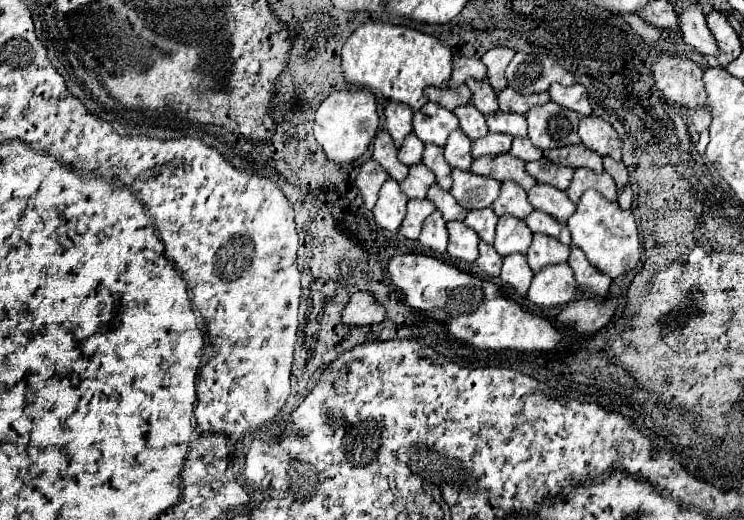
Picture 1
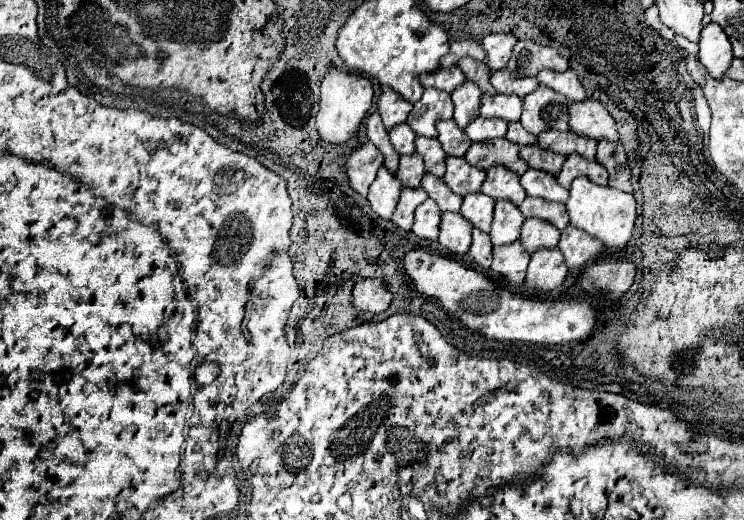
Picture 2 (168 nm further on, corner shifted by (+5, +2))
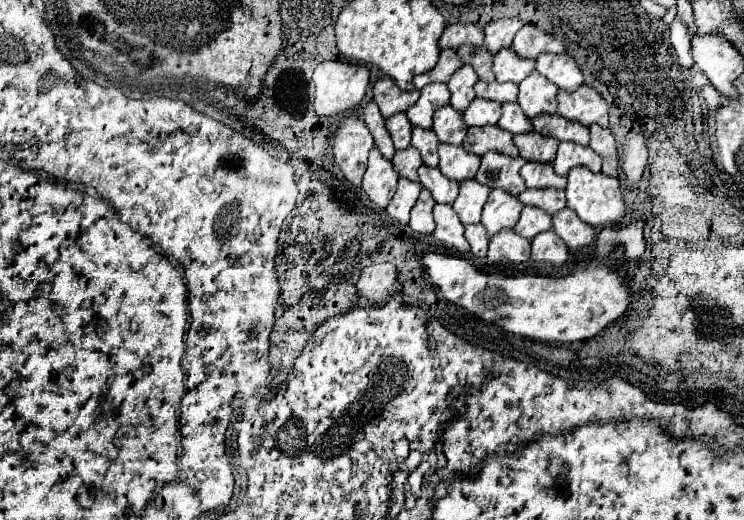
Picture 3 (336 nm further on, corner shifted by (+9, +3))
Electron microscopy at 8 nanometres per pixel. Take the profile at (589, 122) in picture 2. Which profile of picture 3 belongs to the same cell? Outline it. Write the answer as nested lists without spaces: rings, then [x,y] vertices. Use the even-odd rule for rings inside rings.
[[[581,85],[577,91],[567,93],[559,91],[559,115],[571,121],[577,121],[585,127],[597,123],[601,127],[609,127],[609,107],[603,97],[591,89],[589,85]]]

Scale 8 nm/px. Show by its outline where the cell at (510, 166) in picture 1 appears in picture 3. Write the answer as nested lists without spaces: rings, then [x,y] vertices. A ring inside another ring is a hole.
[[[469,127],[463,139],[463,149],[467,153],[483,157],[487,151],[497,151],[509,157],[519,157],[517,147],[513,145],[513,135],[501,131],[501,127]]]

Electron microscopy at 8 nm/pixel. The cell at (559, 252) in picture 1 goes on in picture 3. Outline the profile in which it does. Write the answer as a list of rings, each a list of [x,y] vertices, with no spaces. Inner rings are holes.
[[[523,207],[521,217],[513,231],[525,239],[533,239],[535,235],[551,229],[551,217],[543,211],[537,211],[537,207]]]

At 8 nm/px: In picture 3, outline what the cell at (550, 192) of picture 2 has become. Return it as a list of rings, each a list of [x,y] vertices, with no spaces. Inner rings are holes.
[[[525,163],[521,177],[529,189],[565,189],[567,177],[557,177],[551,163]]]

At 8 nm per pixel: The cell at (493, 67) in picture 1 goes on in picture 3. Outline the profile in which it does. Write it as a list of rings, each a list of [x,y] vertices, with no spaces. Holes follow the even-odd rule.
[[[499,19],[485,27],[485,47],[491,55],[499,53],[505,47],[511,47],[515,33],[523,27],[519,19]]]

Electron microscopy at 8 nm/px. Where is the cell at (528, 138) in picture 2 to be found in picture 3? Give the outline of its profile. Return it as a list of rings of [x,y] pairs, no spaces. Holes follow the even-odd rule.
[[[505,103],[503,105],[503,115],[499,119],[501,129],[513,133],[513,135],[521,135],[521,133],[531,133],[533,125],[529,119],[525,119],[521,107],[517,107],[517,103]]]

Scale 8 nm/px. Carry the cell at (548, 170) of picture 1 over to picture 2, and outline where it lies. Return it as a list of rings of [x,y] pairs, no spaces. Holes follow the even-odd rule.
[[[533,144],[529,148],[521,148],[521,158],[531,168],[551,172],[553,176],[557,176],[561,172],[561,166],[565,162],[565,156],[555,154],[555,152],[549,152],[549,150],[543,150],[543,148],[539,148],[539,144]]]

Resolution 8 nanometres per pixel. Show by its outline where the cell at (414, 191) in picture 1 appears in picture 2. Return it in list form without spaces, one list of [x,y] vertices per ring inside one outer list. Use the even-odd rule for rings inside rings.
[[[419,154],[401,156],[399,170],[395,174],[403,182],[403,186],[407,186],[407,188],[419,188],[421,186],[421,178],[425,174],[425,166],[423,166],[421,156]]]

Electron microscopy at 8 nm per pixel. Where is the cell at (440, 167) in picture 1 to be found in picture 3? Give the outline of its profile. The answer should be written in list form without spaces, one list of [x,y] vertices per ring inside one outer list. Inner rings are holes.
[[[415,127],[415,129],[413,129],[411,145],[421,153],[423,165],[427,165],[427,167],[437,167],[437,165],[439,165],[439,157],[437,157],[437,147],[439,147],[439,143],[437,143],[437,137],[433,135],[431,129]]]

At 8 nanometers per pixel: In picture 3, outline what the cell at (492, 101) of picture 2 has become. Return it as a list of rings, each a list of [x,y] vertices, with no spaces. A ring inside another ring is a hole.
[[[477,81],[475,93],[479,99],[489,99],[497,103],[515,103],[517,101],[517,85],[515,83],[481,83]]]

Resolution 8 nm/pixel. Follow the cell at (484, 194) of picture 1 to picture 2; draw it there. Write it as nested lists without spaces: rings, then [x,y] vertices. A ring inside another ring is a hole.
[[[447,156],[445,162],[447,162],[447,172],[443,180],[453,192],[465,196],[469,192],[481,190],[481,184],[485,180],[483,168],[473,168],[463,156]]]

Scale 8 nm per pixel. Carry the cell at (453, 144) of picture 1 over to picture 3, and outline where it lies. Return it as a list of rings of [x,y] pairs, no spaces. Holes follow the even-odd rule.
[[[451,105],[441,107],[433,115],[433,131],[439,139],[439,143],[449,143],[449,145],[461,145],[463,137],[467,133],[467,127],[463,123],[463,115],[453,111]]]

